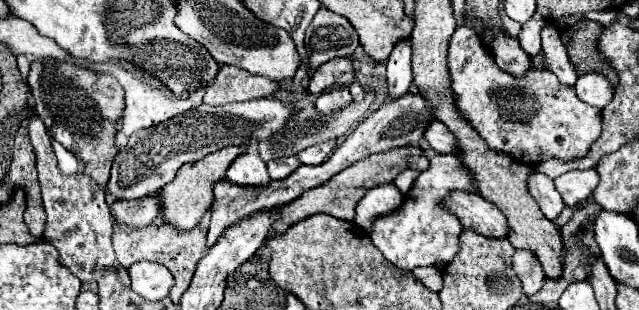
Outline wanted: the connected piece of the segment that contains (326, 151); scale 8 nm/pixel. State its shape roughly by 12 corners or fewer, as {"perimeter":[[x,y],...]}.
{"perimeter":[[334,139],[298,153],[304,165],[320,165],[336,149]]}

